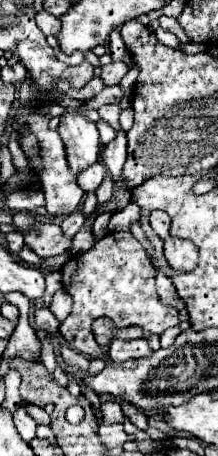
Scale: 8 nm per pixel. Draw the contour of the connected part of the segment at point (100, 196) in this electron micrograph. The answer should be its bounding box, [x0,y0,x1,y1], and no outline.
[97,176,113,208]

